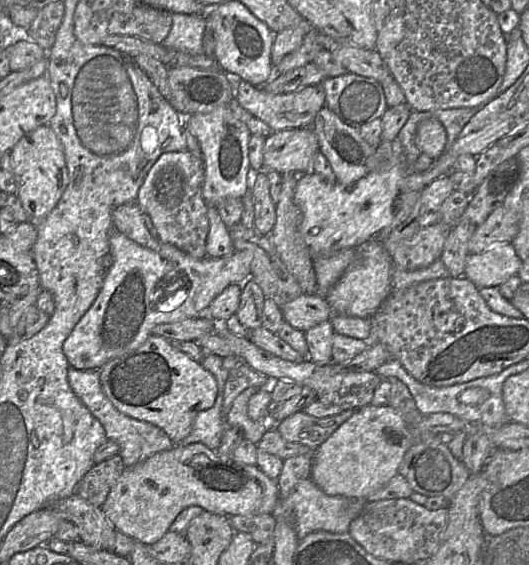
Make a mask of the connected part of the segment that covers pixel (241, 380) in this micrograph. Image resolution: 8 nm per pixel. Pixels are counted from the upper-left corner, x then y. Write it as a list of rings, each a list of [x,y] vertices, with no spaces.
[[[242,362],[236,368],[231,369],[228,373],[228,378],[224,386],[224,394],[223,394],[222,413],[225,419],[225,424],[226,417],[232,408],[233,402],[241,392],[243,392],[245,389],[249,387],[262,387],[268,382],[270,382],[269,376],[254,370],[245,362]]]

